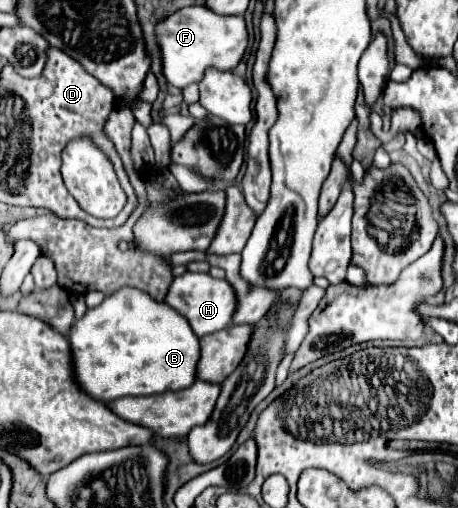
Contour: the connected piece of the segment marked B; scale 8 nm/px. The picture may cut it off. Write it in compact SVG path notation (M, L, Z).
M123 287L105 297L99 307L87 309L81 319L73 321L67 339L79 387L105 403L127 395L179 391L195 381L199 339L187 319L139 289Z

